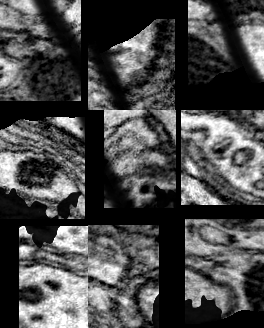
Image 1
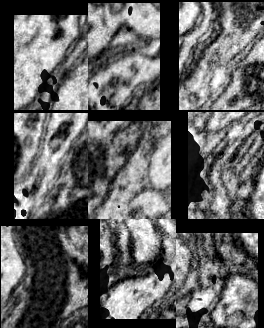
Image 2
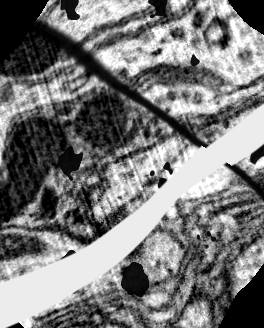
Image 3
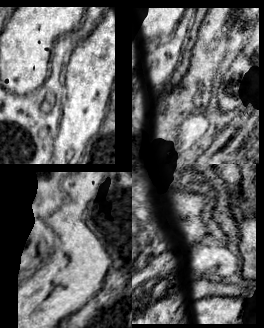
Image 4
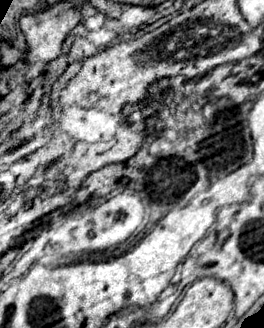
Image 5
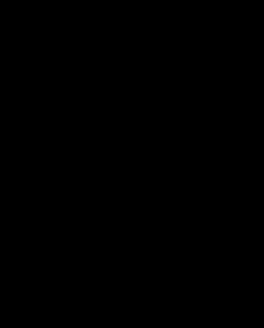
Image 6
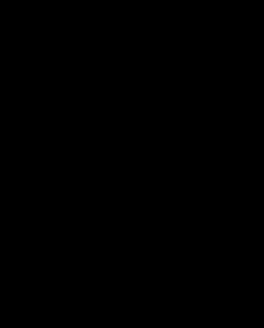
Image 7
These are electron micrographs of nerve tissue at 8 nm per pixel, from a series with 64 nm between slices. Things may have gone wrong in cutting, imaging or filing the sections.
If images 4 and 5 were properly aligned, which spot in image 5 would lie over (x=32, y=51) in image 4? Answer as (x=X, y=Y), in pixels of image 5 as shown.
(x=193, y=311)

